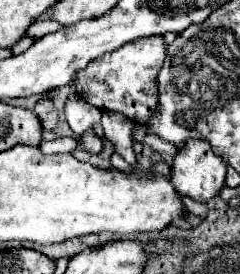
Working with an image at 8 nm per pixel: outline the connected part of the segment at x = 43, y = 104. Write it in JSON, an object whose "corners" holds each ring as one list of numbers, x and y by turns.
{"corners":[[40,101,40,103,34,107,34,111,36,111,38,119,42,121,44,129,54,131,54,129,58,127,58,111,56,111,56,107,54,107,52,101]]}

